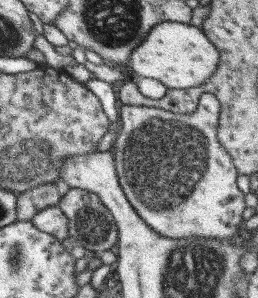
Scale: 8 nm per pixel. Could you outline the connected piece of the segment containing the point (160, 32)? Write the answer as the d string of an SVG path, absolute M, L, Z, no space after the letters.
M164 21L155 24L144 40L132 49L126 69L135 78L154 78L166 89L188 89L200 86L218 65L218 52L204 32L189 23Z

